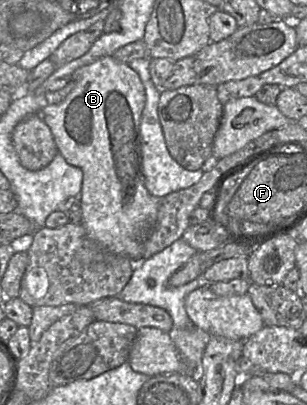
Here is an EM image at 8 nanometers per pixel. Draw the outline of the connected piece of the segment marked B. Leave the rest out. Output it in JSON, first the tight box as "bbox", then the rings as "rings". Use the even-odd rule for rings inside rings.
{"bbox":[40,56,160,262],"rings":[[[113,56],[101,57],[77,69],[71,78],[75,79],[75,86],[69,95],[61,103],[46,105],[40,116],[52,132],[58,152],[68,164],[83,172],[78,201],[82,225],[88,237],[105,251],[140,262],[143,260],[144,243],[157,218],[160,201],[146,189],[142,167],[140,122],[146,102],[144,85],[137,72]]]}

